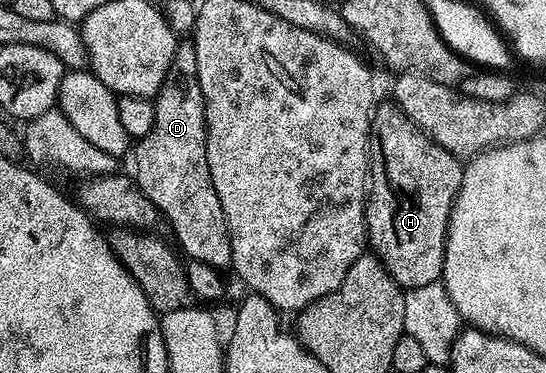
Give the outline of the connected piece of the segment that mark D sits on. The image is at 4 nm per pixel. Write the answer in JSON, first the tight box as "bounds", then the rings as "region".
{"bounds":[134,42,232,269],"region":[[[191,42],[177,43],[170,70],[154,97],[154,103],[154,126],[150,134],[134,144],[136,187],[154,202],[163,223],[172,227],[188,260],[227,269],[232,262],[230,234],[226,214],[222,214],[222,202],[218,202],[218,190],[214,190],[210,178],[210,162],[206,162],[206,106],[198,82],[198,58]]]}

